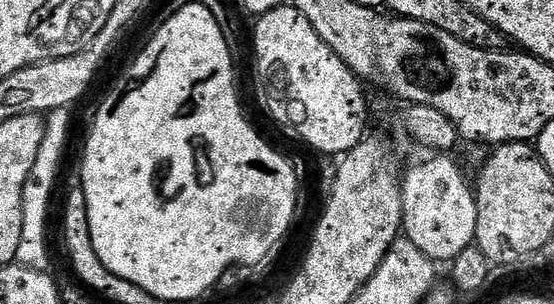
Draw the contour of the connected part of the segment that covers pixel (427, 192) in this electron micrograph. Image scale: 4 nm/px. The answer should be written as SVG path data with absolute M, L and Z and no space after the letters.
M431 158L420 166L415 166L411 171L406 171L402 179L403 184L403 229L402 233L425 256L436 263L450 263L458 254L465 252L465 248L472 246L477 228L477 204L475 203L476 191L463 179L459 166L451 158Z

